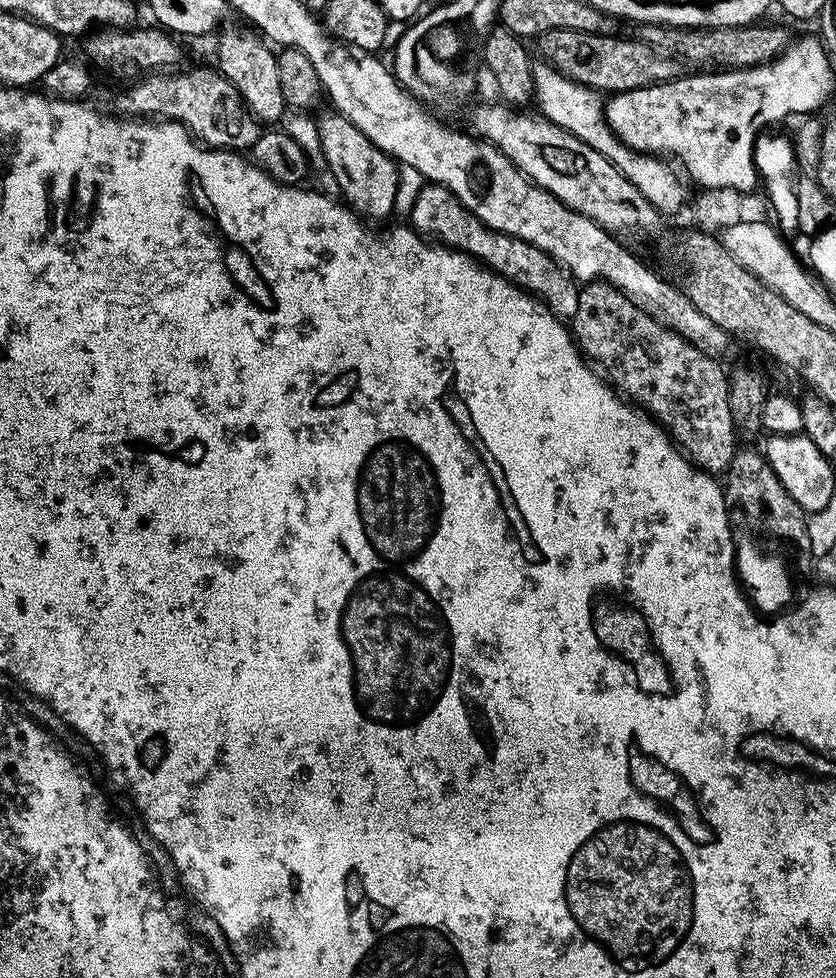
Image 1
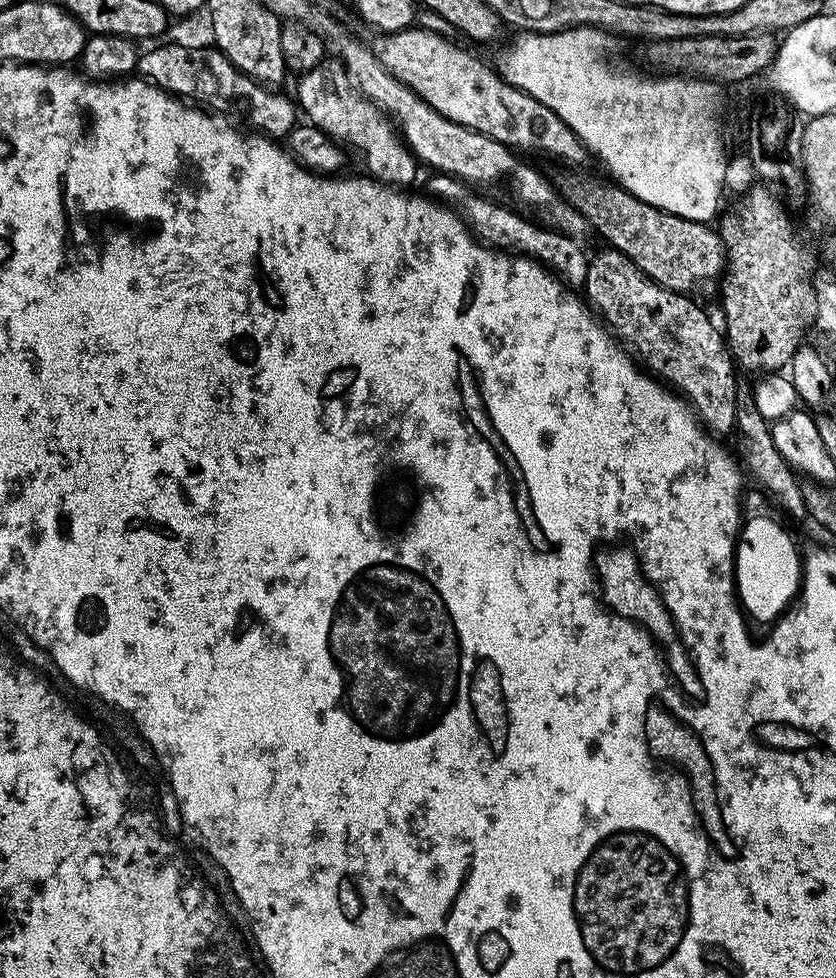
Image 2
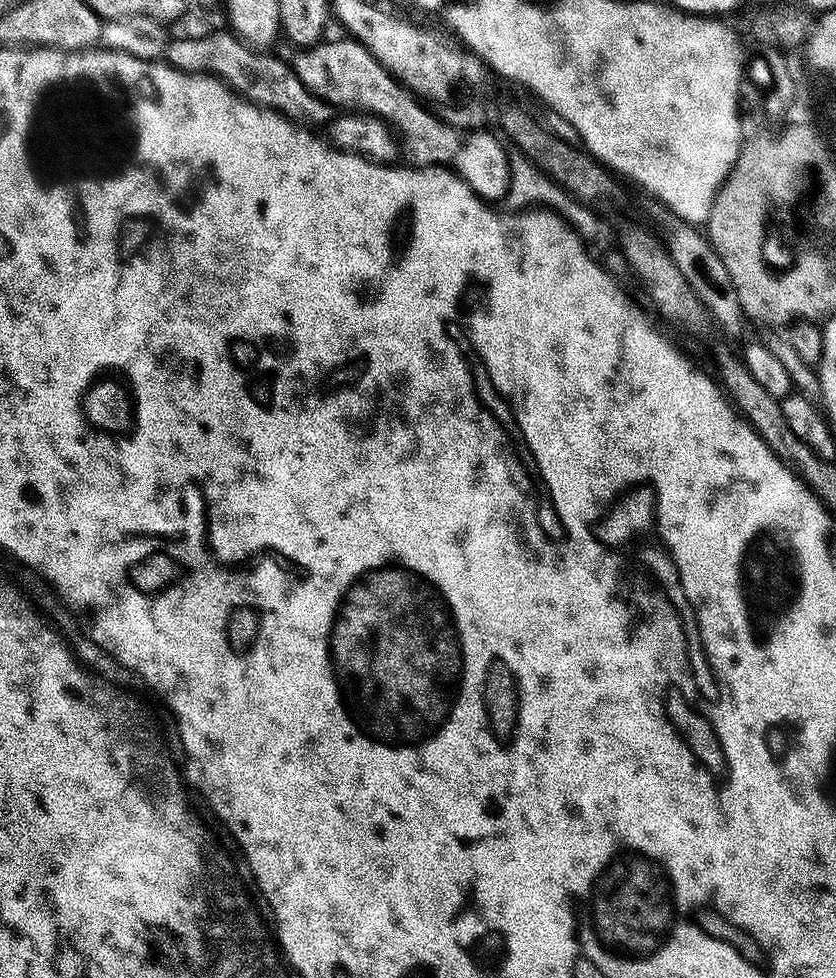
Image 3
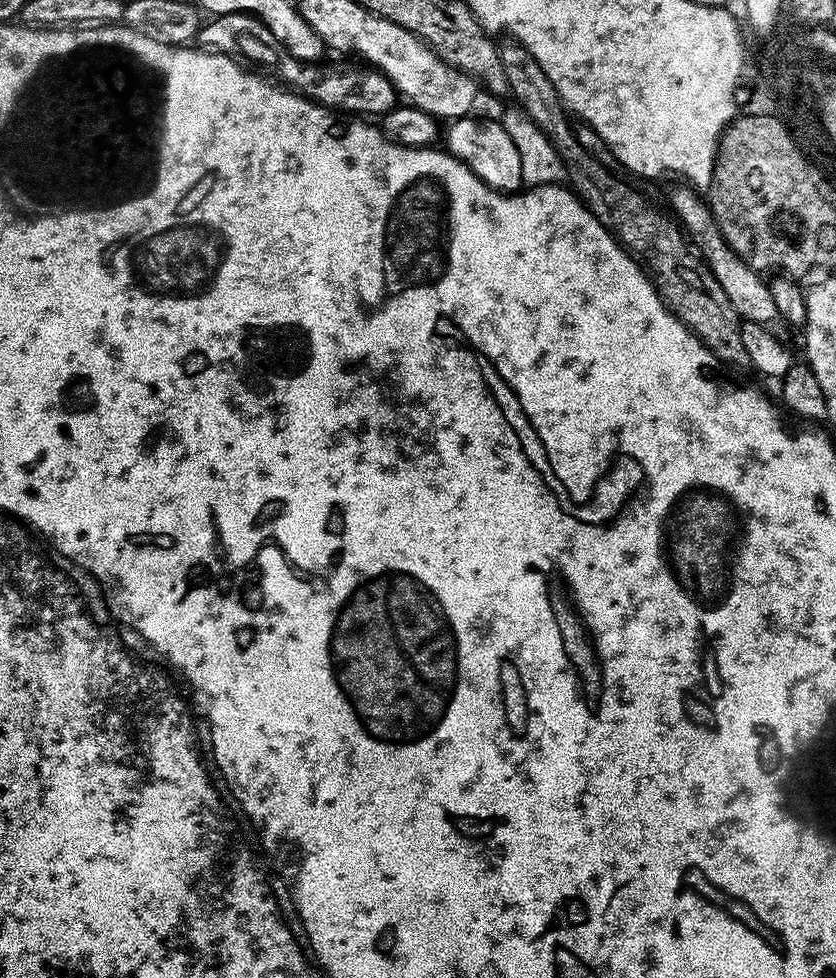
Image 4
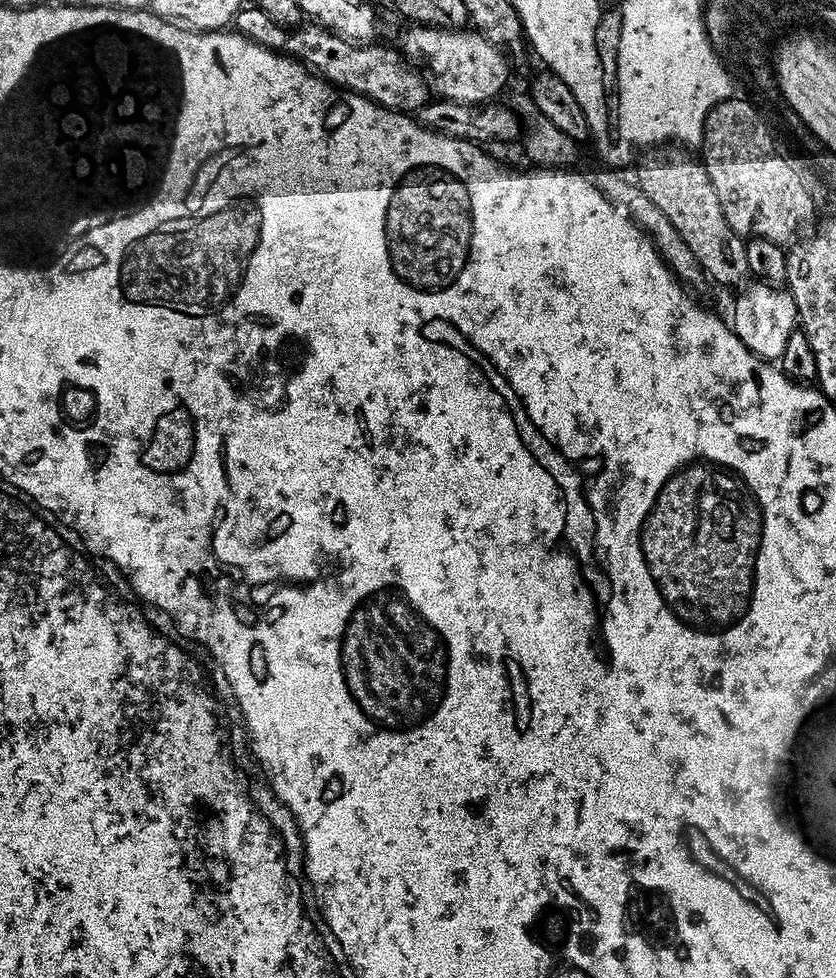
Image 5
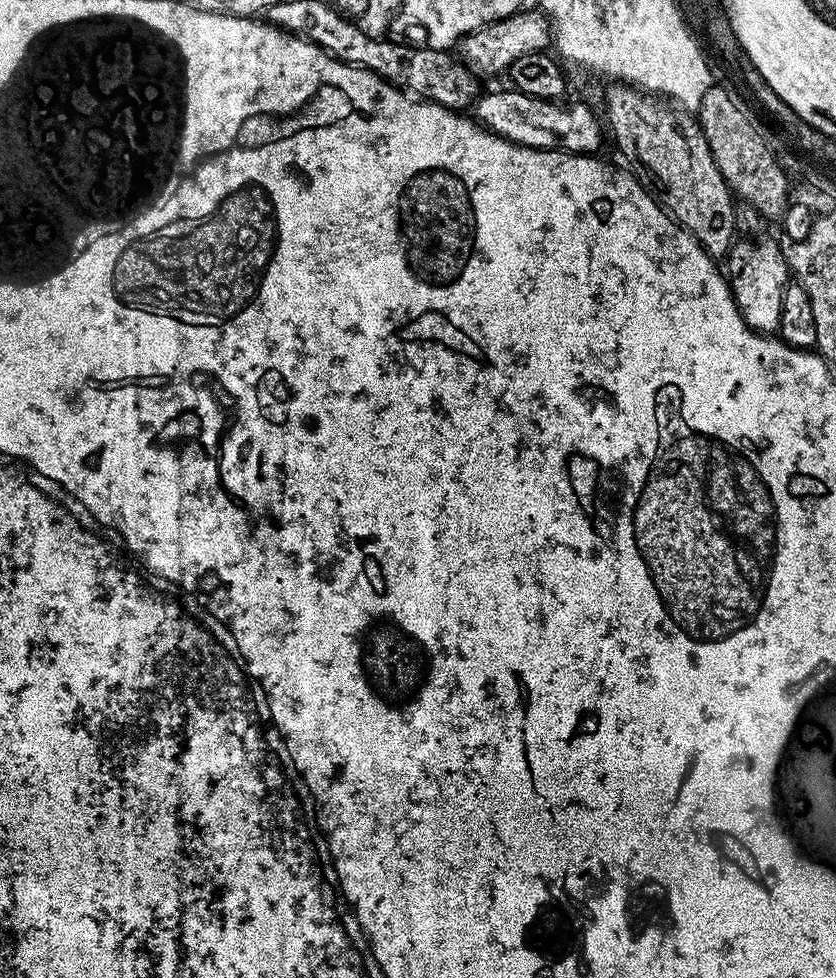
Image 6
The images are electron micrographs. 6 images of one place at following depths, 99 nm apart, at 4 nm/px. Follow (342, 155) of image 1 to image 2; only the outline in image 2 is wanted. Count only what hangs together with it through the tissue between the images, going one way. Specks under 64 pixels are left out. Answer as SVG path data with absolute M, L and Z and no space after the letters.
M332 58L325 59L317 68L303 73L297 80L300 81L296 84L295 99L299 111L308 115L305 116L307 123L322 130L345 149L353 148L364 159L363 171L371 179L401 190L407 189L407 184L415 182L418 161L411 148L404 143L404 137L394 127L391 119L381 112L380 107L371 104L352 87L343 64Z

